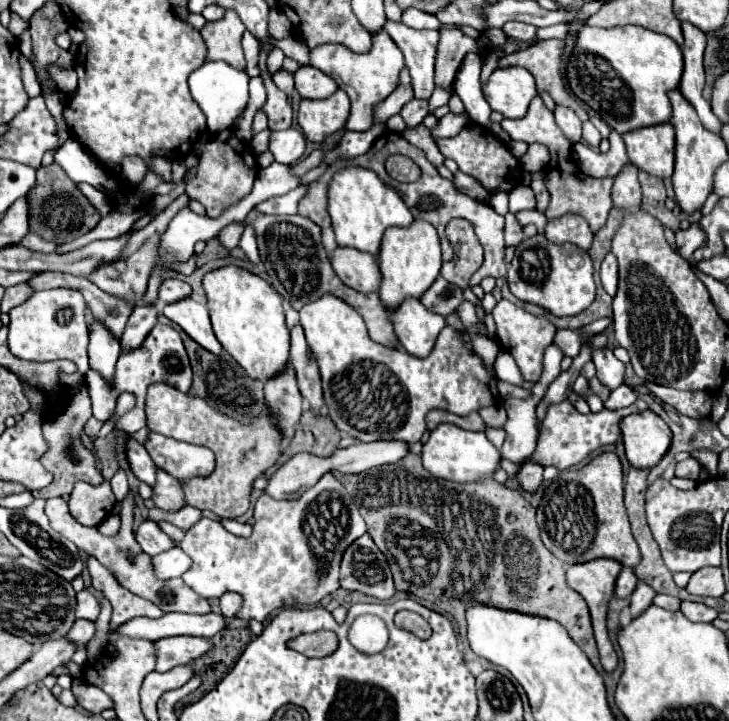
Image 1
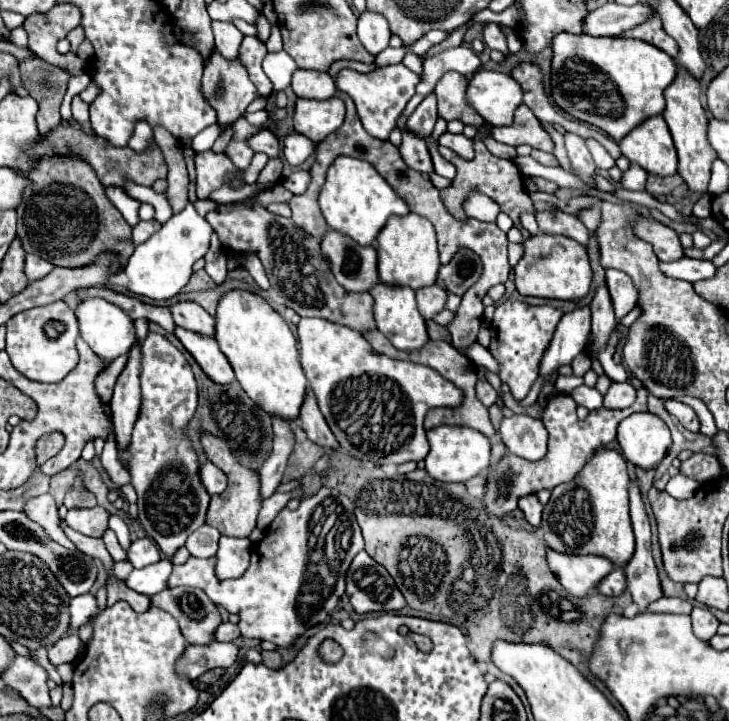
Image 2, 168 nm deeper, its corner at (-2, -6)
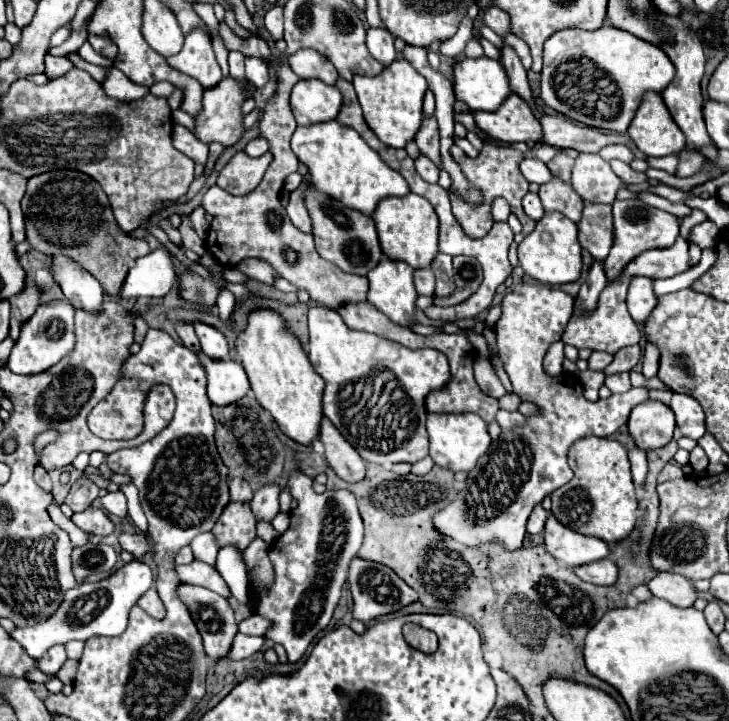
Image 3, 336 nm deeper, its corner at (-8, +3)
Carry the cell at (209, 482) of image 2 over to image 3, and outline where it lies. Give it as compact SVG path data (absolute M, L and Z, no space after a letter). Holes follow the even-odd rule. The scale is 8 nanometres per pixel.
M232 478L232 480L230 480L230 498L232 498L234 502L244 502L244 504L252 502L252 490L250 490L248 482Z

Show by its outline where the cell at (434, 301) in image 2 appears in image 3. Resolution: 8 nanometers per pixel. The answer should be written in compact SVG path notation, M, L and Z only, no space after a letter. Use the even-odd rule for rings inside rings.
M420 268L414 270L414 286L416 292L422 296L432 296L434 294L434 274L430 268Z

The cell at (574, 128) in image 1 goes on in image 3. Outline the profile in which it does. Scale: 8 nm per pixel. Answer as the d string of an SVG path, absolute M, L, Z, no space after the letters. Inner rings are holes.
M580 154L572 168L572 188L584 202L612 204L624 182L598 154Z

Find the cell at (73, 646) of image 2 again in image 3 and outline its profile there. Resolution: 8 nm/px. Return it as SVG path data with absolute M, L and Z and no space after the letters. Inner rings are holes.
M54 646L54 648L50 648L38 660L38 670L44 672L44 674L48 674L48 676L54 676L64 662L66 662L66 650L64 650L64 646Z

